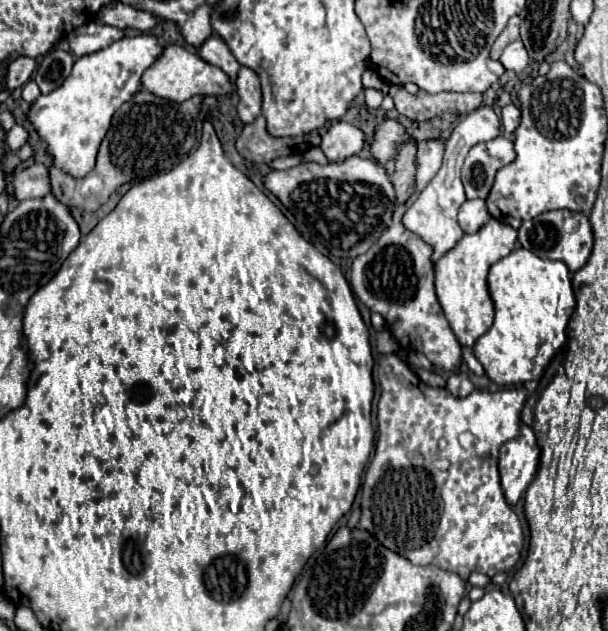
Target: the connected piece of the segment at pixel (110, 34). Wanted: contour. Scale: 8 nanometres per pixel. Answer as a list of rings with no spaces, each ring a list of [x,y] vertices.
[[[95,22],[83,24],[83,26],[79,26],[67,34],[69,50],[75,58],[99,52],[119,38],[123,38],[123,30],[113,28],[113,26],[101,26]]]

